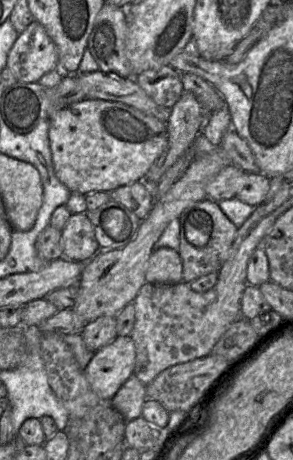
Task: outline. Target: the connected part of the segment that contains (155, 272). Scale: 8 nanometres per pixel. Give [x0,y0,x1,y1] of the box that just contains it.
[147,247,183,284]

